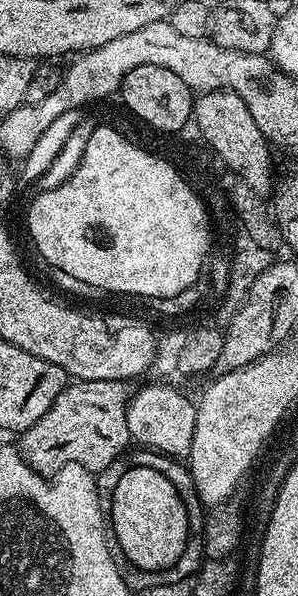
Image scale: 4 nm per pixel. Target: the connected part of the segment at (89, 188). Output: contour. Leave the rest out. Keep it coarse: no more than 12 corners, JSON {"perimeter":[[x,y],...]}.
{"perimeter":[[106,124],[31,210],[71,273],[191,287],[200,207]]}

